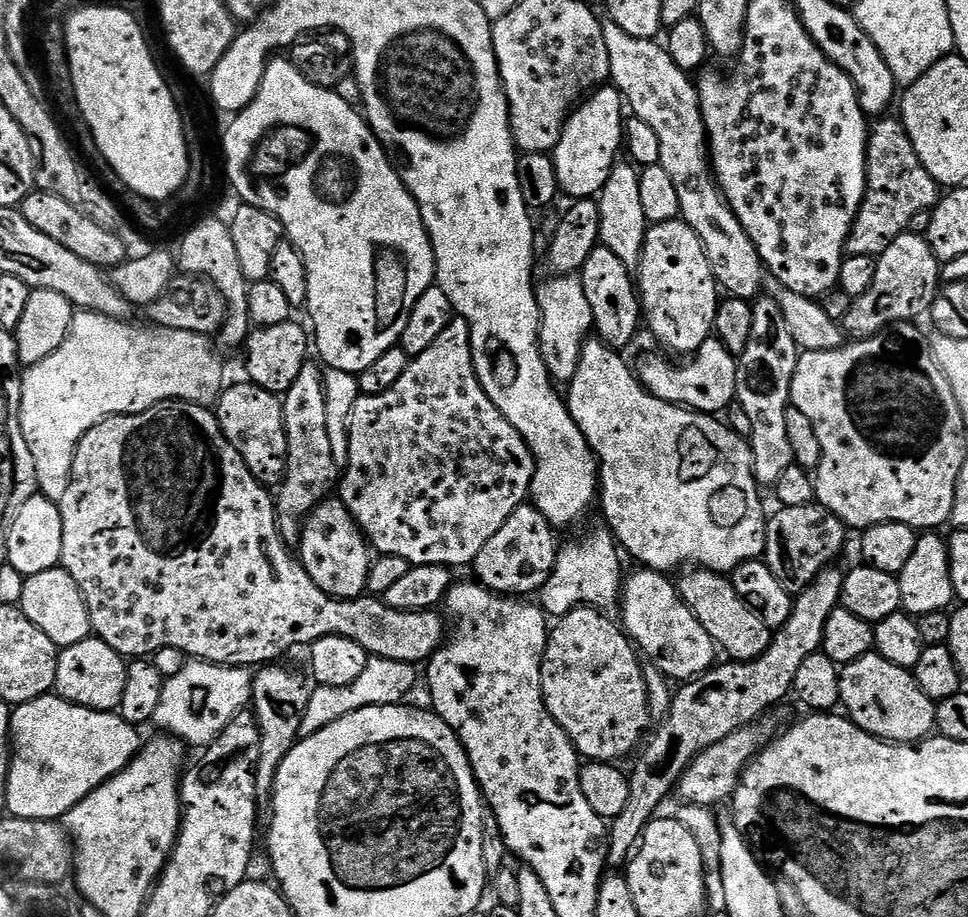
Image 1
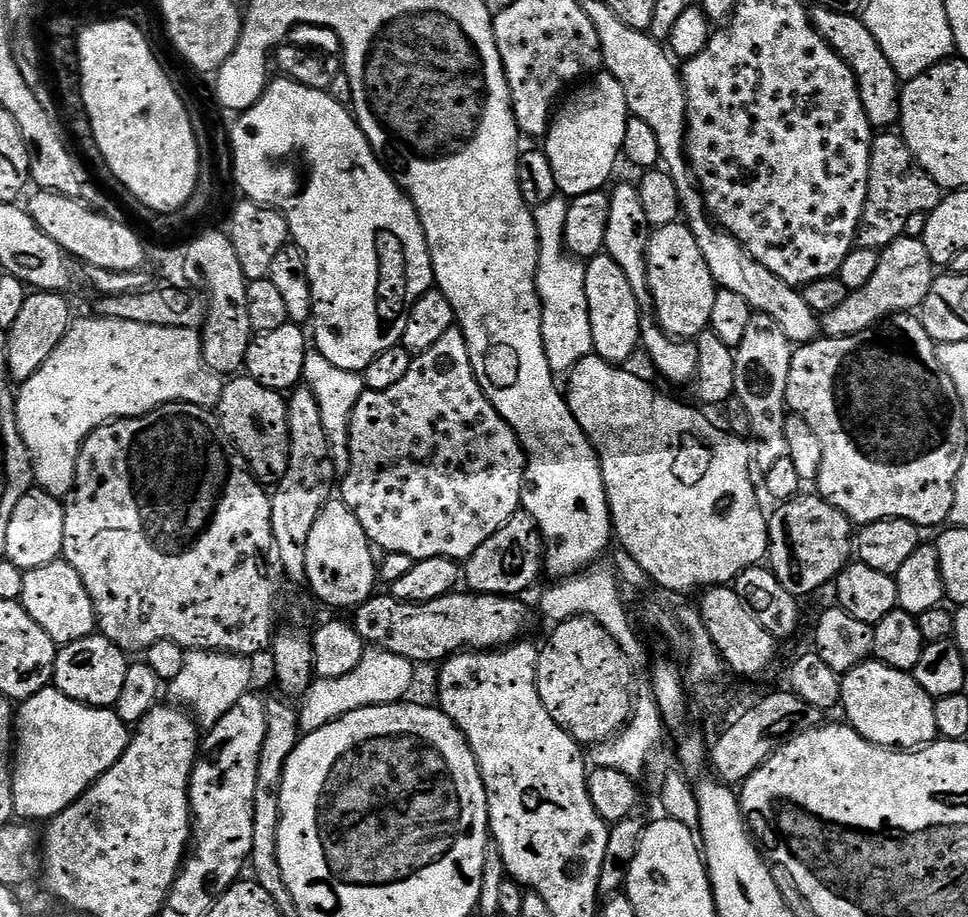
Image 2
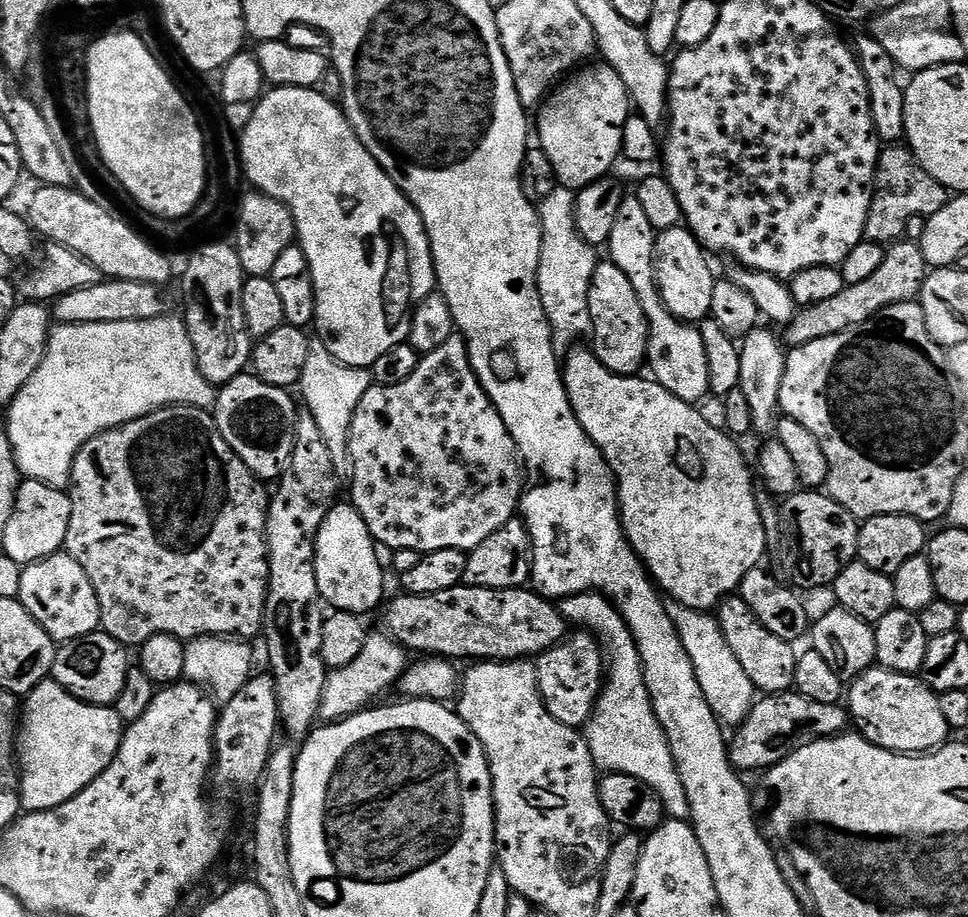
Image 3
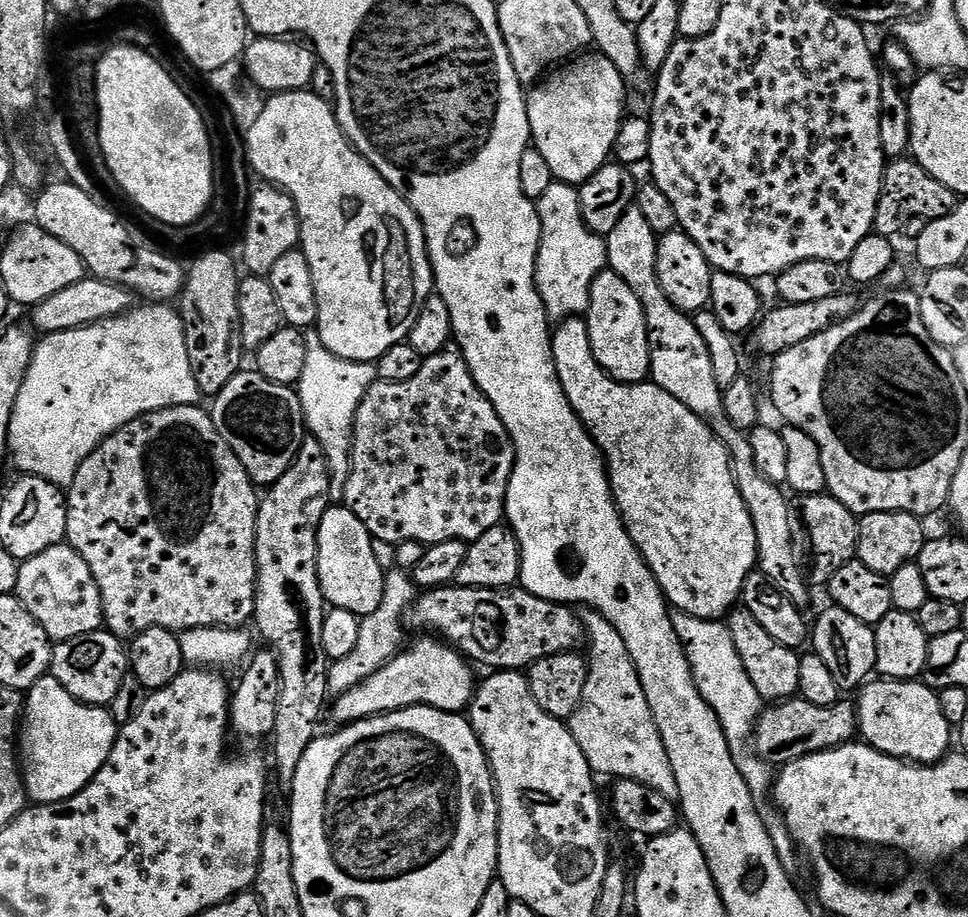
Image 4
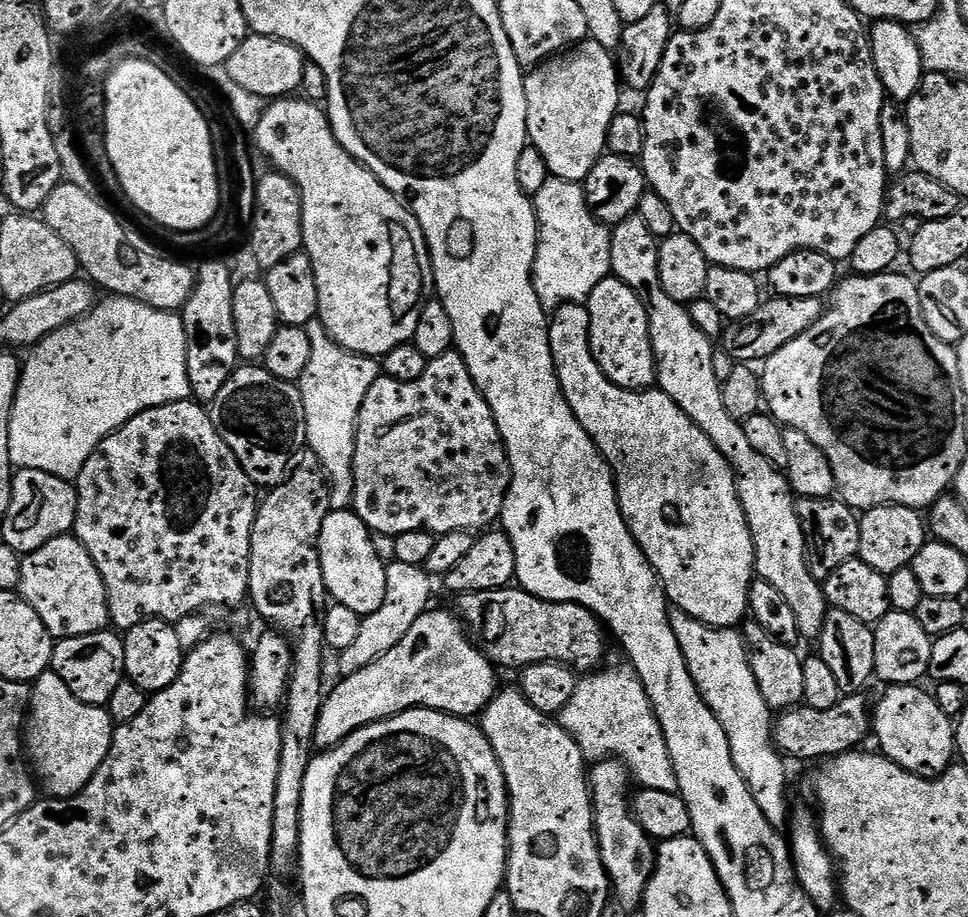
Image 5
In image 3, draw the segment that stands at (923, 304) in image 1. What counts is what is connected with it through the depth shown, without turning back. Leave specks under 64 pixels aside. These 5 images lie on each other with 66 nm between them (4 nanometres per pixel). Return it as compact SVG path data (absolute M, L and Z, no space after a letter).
M893 243L884 253L882 266L878 266L878 271L871 278L845 286L842 294L829 298L827 302L818 302L818 306L800 308L794 319L783 329L783 343L789 349L806 346L810 342L818 342L818 338L830 338L834 334L842 334L842 330L850 330L874 318L886 306L916 300L929 271L919 243Z

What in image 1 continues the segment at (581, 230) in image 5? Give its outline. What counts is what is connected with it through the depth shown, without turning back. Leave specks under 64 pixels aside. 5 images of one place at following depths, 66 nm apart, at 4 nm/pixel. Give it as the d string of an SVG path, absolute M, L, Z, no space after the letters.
M579 275L552 276L536 289L536 301L540 307L540 353L546 370L557 385L571 384L578 374L578 362L590 333L593 331L592 311L586 299L586 290Z

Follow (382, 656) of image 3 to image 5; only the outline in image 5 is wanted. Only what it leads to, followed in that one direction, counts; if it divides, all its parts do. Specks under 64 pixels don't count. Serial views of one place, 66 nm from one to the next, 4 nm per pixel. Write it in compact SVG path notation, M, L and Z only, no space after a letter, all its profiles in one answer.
M393 559L386 567L386 598L382 601L382 606L374 610L374 614L363 617L360 621L358 638L348 647L345 652L339 653L341 677L354 674L370 662L382 658L386 650L394 650L402 638L406 638L406 633L410 631L410 626L418 622L418 618L424 612L429 611L432 600L433 577L422 566L410 566L406 562L398 562Z

